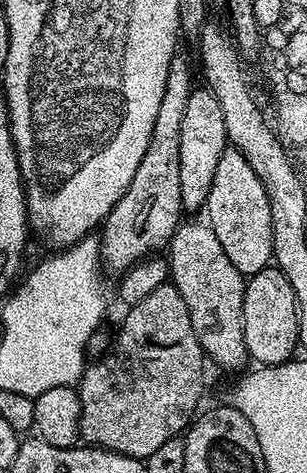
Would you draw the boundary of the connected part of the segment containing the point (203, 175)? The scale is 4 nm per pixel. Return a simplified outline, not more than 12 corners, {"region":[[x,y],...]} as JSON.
{"region":[[209,87],[191,88],[180,126],[180,199],[201,210],[228,147]]}

